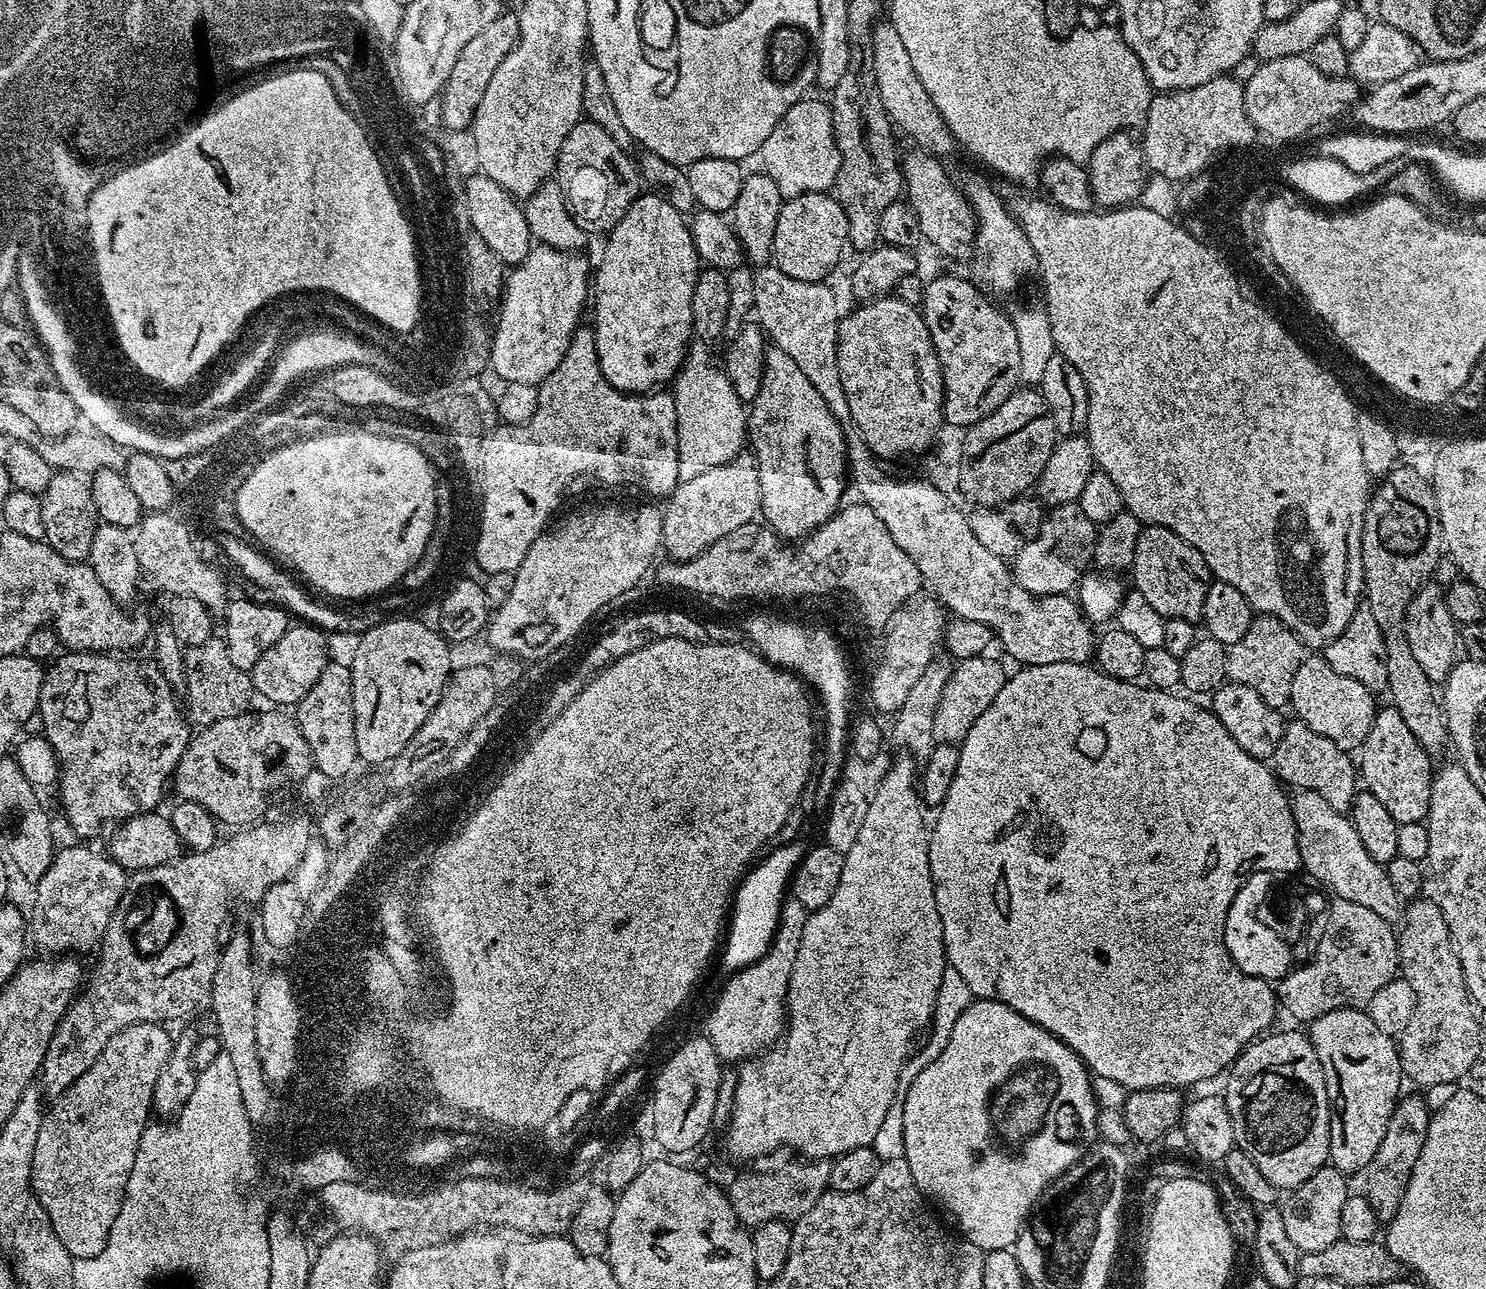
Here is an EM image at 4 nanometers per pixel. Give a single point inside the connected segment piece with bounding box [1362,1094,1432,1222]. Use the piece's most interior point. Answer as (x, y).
(1388, 1173)

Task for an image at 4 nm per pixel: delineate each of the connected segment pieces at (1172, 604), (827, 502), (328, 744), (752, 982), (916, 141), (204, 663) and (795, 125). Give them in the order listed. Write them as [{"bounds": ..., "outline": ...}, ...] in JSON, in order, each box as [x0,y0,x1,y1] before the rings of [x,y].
[{"bounds":[1130,525,1211,623],"outline":[[[1145,525],[1141,529],[1130,575],[1134,580],[1133,589],[1164,619],[1182,618],[1197,623],[1203,617],[1211,572],[1197,548],[1183,542],[1172,530],[1156,525]]]},{"bounds":[746,346,849,542],"outline":[[[775,346],[764,353],[762,386],[758,386],[758,394],[750,401],[746,412],[746,444],[750,455],[756,459],[763,523],[781,540],[796,542],[809,536],[841,507],[846,496],[846,469],[849,467],[843,428],[797,363],[785,350]]]},{"bounds":[294,662,358,777],"outline":[[[329,662],[318,674],[318,682],[310,686],[306,698],[294,708],[296,725],[310,746],[315,771],[321,777],[331,773],[339,776],[348,769],[353,758],[358,757],[358,746],[354,738],[354,694],[352,693],[352,669],[347,663]]]},{"bounds":[706,899,809,1062],"outline":[[[785,899],[771,948],[755,964],[731,973],[726,989],[711,1005],[706,1035],[721,1061],[743,1062],[771,1048],[780,1039],[786,1027],[790,974],[794,970],[794,958],[798,958],[802,929],[806,927],[809,915],[808,908],[802,906],[802,902]]]},{"bounds":[872,22,958,158],"outline":[[[880,22],[873,27],[872,49],[878,94],[893,125],[901,133],[904,131],[913,140],[913,145],[923,148],[925,152],[931,152],[934,156],[947,158],[952,151],[957,151],[958,145],[952,137],[952,131],[940,117],[938,106],[934,106],[926,86],[914,72],[913,63],[910,62],[909,52],[906,50],[906,42],[902,42],[902,34],[898,34],[898,30],[891,22]]]},{"bounds":[182,638,253,726],"outline":[[[213,638],[201,644],[189,644],[183,651],[185,684],[182,690],[184,694],[188,694],[187,713],[193,721],[197,720],[197,725],[203,726],[222,722],[222,718],[243,716],[253,707],[252,677],[245,669],[234,666],[228,643],[223,638]]]},{"bounds":[758,98,840,200],"outline":[[[801,98],[784,109],[782,118],[769,128],[766,142],[758,153],[762,168],[778,186],[785,200],[798,194],[814,194],[835,189],[840,169],[840,151],[834,138],[832,109],[820,100]]]}]

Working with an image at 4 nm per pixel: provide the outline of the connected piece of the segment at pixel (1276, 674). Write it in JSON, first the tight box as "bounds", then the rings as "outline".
{"bounds":[1226,615,1306,709],"outline":[[[1257,615],[1252,621],[1250,630],[1238,638],[1238,642],[1227,645],[1226,677],[1231,683],[1250,686],[1266,702],[1266,706],[1287,709],[1290,704],[1290,686],[1294,682],[1294,674],[1298,674],[1298,666],[1302,666],[1306,655],[1306,646],[1278,618]]]}

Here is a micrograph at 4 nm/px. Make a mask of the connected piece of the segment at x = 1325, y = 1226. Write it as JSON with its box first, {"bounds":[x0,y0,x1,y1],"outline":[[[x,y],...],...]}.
{"bounds":[1279,1168,1350,1253],"outline":[[[1319,1168],[1314,1175],[1306,1178],[1306,1182],[1302,1182],[1302,1186],[1291,1189],[1287,1193],[1288,1201],[1279,1205],[1286,1234],[1300,1253],[1326,1250],[1326,1246],[1334,1246],[1334,1242],[1342,1239],[1342,1206],[1350,1195],[1348,1180],[1349,1177],[1337,1168]]]}

